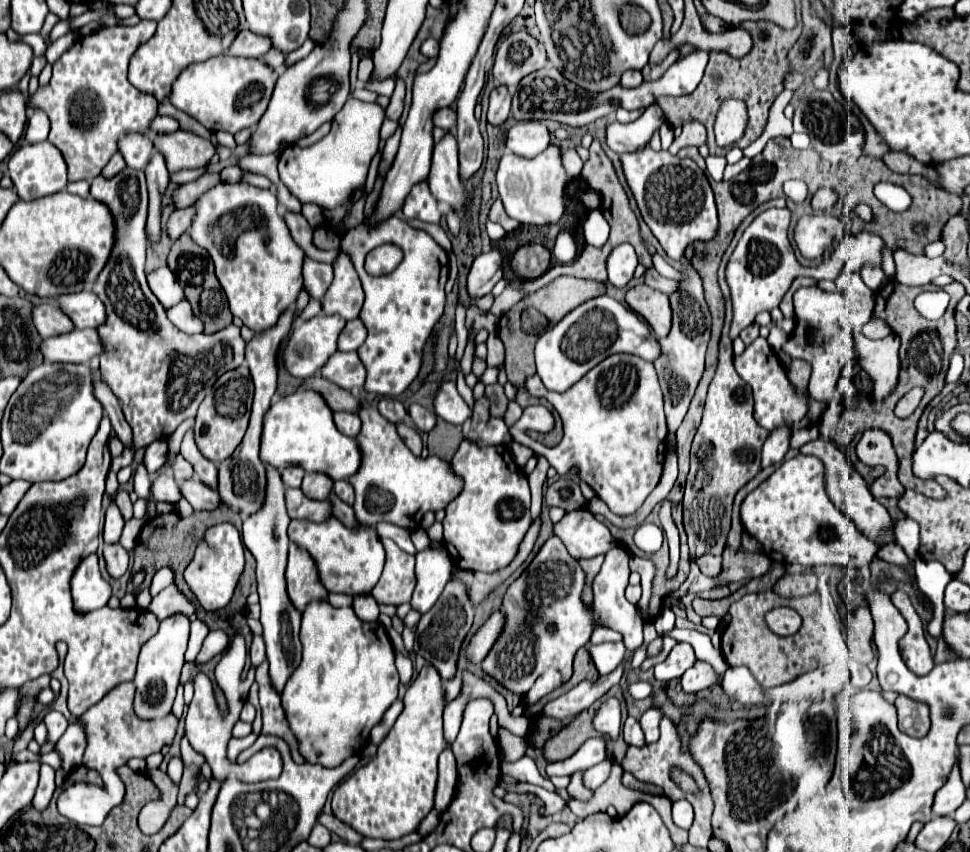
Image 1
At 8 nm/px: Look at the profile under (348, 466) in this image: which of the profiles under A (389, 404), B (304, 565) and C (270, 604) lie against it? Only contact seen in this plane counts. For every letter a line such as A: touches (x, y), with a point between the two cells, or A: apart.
A: apart
B: apart
C: touches (273, 466)

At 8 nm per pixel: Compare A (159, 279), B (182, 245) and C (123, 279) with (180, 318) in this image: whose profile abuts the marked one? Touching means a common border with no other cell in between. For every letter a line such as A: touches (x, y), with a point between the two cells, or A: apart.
A: touches (176, 303)
B: touches (195, 314)
C: touches (178, 328)

